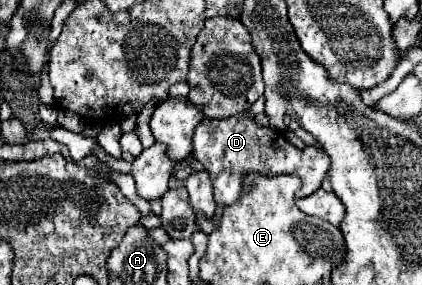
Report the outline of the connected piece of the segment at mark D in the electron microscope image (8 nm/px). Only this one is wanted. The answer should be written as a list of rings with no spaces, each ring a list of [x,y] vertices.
[[[246,111],[222,121],[204,119],[194,131],[192,153],[210,173],[216,203],[224,203],[224,205],[236,203],[240,195],[248,189],[246,175],[264,175],[264,177],[274,177],[274,175],[284,175],[284,173],[296,175],[302,179],[300,197],[306,197],[306,195],[312,195],[320,187],[322,177],[330,169],[330,157],[322,149],[316,149],[316,147],[296,149],[284,139],[282,133],[274,129],[264,129],[260,133],[253,117],[248,117]]]

